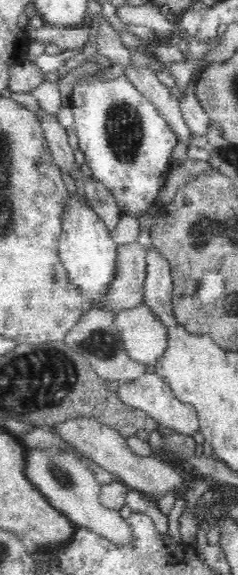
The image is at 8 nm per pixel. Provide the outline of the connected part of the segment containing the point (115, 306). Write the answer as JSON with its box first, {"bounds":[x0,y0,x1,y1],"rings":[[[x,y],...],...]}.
{"bounds":[105,240,146,311],"rings":[[[138,240],[117,244],[116,275],[105,309],[120,311],[122,308],[136,307],[144,300],[146,271],[146,250]]]}

